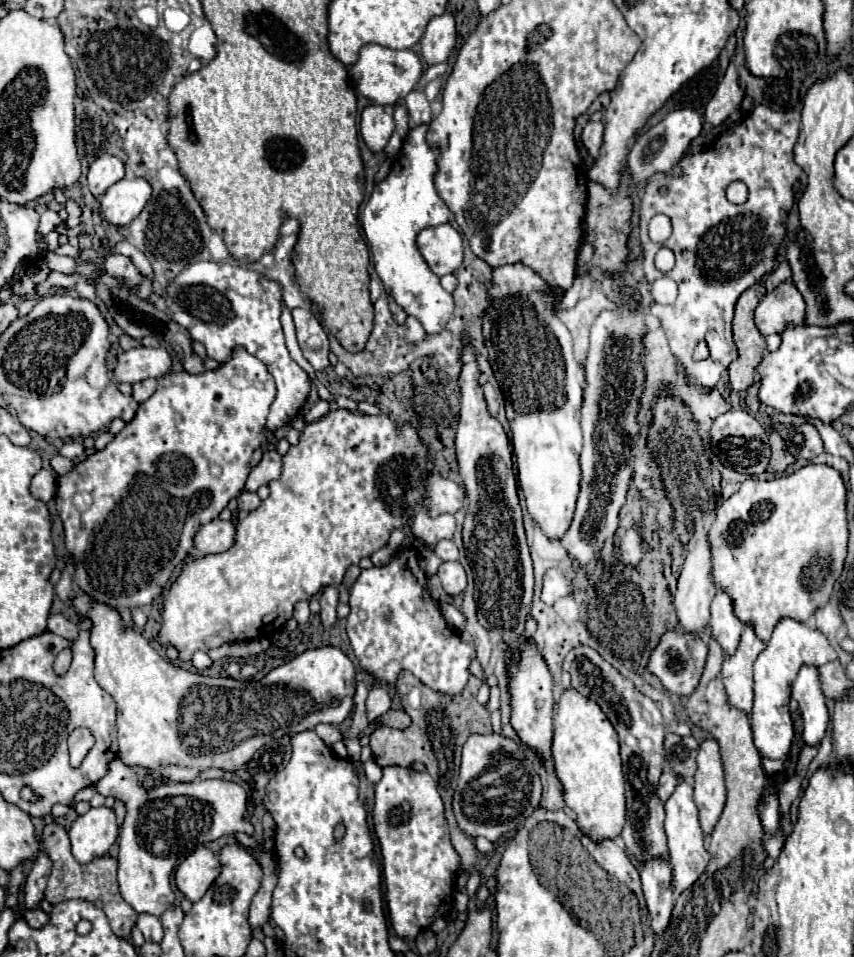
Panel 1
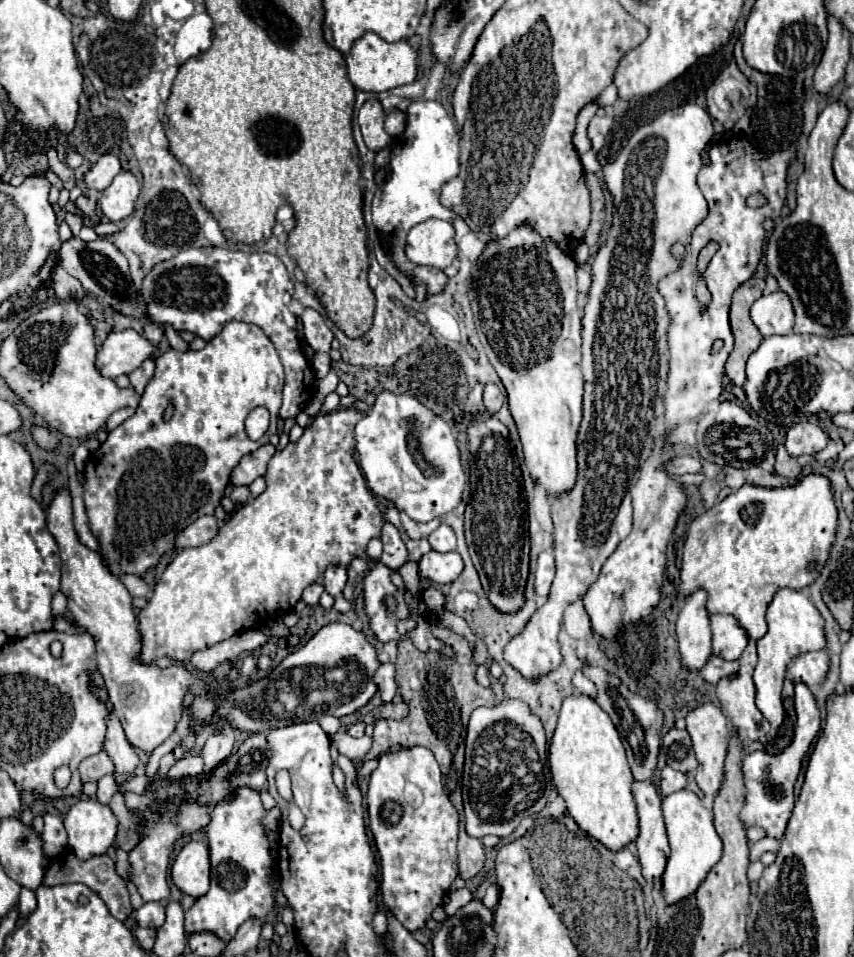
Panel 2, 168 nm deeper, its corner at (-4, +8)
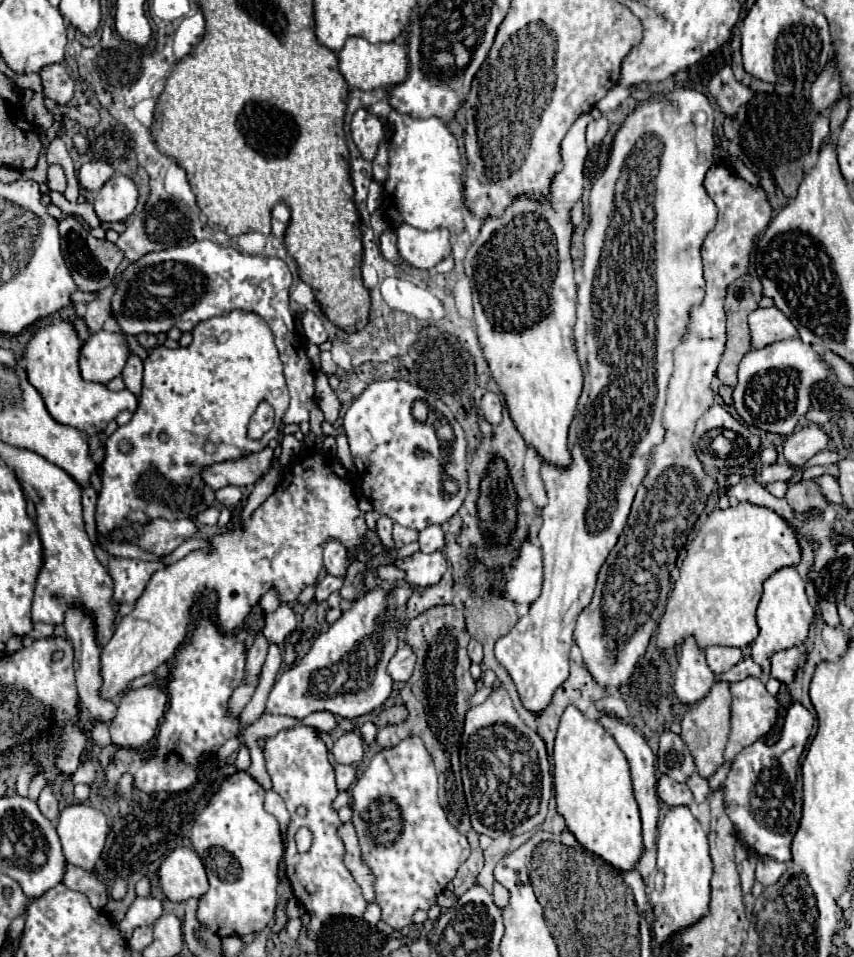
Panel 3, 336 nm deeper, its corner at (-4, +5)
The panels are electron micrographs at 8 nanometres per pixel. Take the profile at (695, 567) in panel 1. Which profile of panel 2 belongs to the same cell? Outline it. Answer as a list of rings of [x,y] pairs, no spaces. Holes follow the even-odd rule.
[[[698,590],[684,598],[682,610],[676,622],[678,650],[682,668],[686,672],[700,672],[712,656],[712,634],[710,616],[706,612],[706,592]]]

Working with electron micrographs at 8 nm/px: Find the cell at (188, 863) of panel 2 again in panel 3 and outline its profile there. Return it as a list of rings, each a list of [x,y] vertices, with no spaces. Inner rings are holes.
[[[176,847],[160,865],[158,871],[160,877],[160,885],[164,895],[170,901],[186,901],[190,897],[200,899],[206,891],[208,891],[208,877],[206,877],[206,869],[198,857],[198,853],[192,847]]]

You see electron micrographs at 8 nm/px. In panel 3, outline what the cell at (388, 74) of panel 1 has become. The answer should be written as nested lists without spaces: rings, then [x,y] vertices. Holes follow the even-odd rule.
[[[350,37],[344,49],[338,53],[340,73],[350,87],[372,91],[372,89],[392,89],[402,83],[408,75],[408,53],[398,43],[368,43],[362,37]]]

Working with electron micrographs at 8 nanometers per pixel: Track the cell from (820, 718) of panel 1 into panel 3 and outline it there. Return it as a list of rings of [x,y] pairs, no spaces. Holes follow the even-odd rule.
[[[794,701],[786,713],[784,729],[776,745],[762,745],[762,741],[744,747],[736,761],[732,763],[732,771],[724,781],[728,817],[732,819],[738,837],[748,843],[752,851],[762,857],[774,857],[778,861],[790,861],[790,843],[794,831],[800,823],[802,797],[796,795],[796,771],[798,759],[810,739],[814,727],[814,715],[798,701]]]

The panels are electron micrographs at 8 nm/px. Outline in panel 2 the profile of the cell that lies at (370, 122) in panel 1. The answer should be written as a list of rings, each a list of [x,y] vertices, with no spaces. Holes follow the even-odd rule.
[[[376,98],[364,102],[358,112],[358,124],[362,130],[362,138],[372,152],[380,152],[390,146],[390,136],[384,130],[384,110]]]

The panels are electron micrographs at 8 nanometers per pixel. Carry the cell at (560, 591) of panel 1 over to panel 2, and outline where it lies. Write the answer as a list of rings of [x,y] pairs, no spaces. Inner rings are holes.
[[[550,550],[540,552],[538,556],[538,566],[536,566],[536,576],[534,576],[534,588],[538,596],[546,596],[550,592],[550,584],[554,580],[554,556]]]

